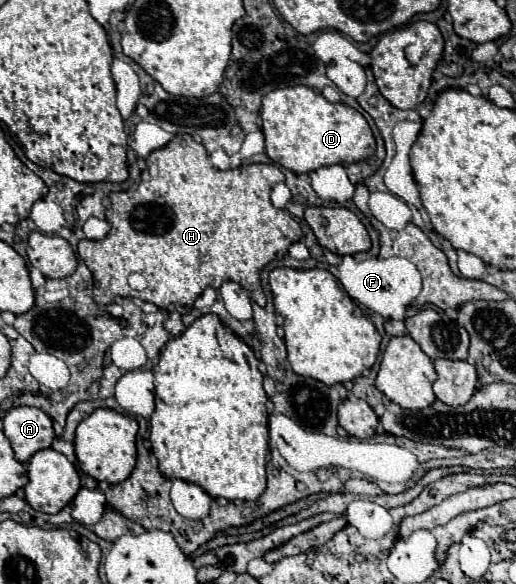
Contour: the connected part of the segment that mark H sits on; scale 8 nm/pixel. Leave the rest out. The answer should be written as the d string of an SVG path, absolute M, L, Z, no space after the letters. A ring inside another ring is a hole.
M175 135L175 139L165 147L153 151L147 159L147 169L135 191L111 193L111 219L107 211L107 221L111 225L109 235L103 241L79 241L79 257L85 261L93 273L93 299L99 305L111 303L115 297L139 297L141 301L155 303L159 309L175 311L185 315L193 309L195 299L207 289L219 289L223 281L235 281L245 287L257 305L265 305L265 295L261 291L259 273L261 269L278 257L279 251L287 252L291 243L301 241L303 233L299 223L289 215L289 211L275 209L271 205L269 193L275 183L285 177L279 167L253 163L237 169L219 171L209 163L207 151L193 137ZM141 274L140 290L131 289L127 277Z

